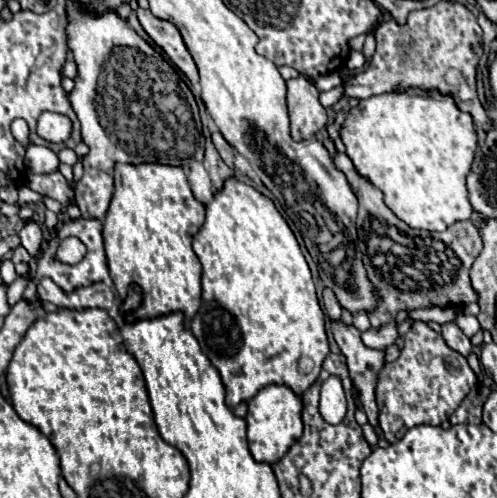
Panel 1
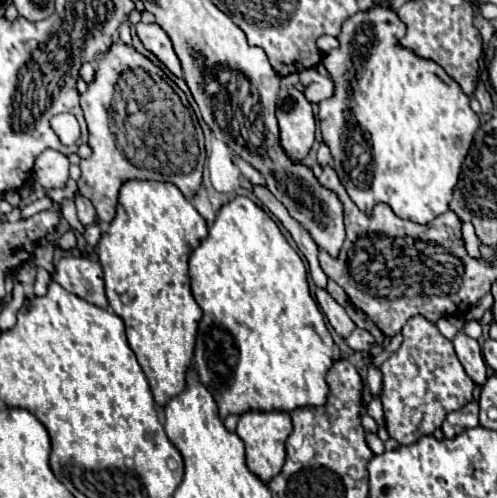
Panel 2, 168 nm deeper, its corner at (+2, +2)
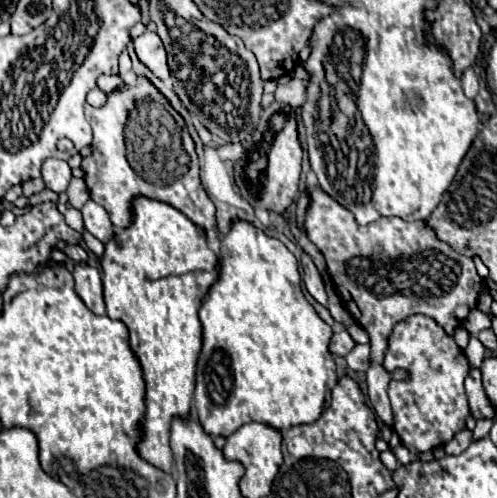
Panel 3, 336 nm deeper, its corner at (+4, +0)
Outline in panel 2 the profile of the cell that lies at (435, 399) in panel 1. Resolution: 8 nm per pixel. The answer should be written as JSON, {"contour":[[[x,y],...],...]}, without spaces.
{"contour":[[[414,316],[410,318],[404,328],[402,328],[402,346],[398,348],[398,352],[394,352],[384,364],[382,364],[382,374],[384,374],[384,392],[382,392],[382,404],[384,404],[384,416],[386,416],[386,430],[390,432],[390,436],[394,440],[398,440],[400,444],[408,446],[410,442],[418,442],[418,438],[422,438],[422,434],[434,434],[436,428],[442,426],[444,418],[448,412],[460,410],[464,408],[470,400],[472,400],[472,390],[474,390],[474,382],[466,376],[454,346],[448,338],[444,338],[436,324],[428,322],[422,316]]]}

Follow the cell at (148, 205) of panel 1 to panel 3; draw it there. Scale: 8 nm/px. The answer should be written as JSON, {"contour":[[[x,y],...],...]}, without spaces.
{"contour":[[[146,196],[132,200],[132,224],[118,230],[104,248],[100,264],[106,314],[126,324],[130,346],[142,364],[146,380],[144,440],[138,444],[138,452],[146,462],[170,472],[170,422],[174,416],[188,416],[192,406],[194,372],[202,348],[198,308],[212,280],[216,280],[216,254],[188,216]]]}

